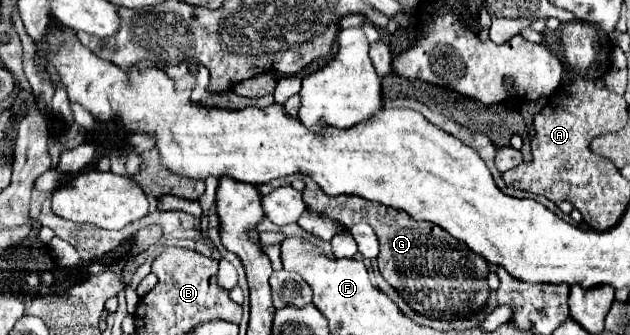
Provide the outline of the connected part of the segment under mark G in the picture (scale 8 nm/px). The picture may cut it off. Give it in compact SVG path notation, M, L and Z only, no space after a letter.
M309 177L301 179L305 183L305 205L317 213L329 215L333 221L345 225L345 229L351 229L355 223L369 223L379 239L379 255L377 255L377 265L379 273L383 279L405 299L405 303L419 315L431 317L431 319L467 319L479 313L487 305L489 297L489 285L487 285L487 275L489 275L489 265L483 261L483 257L477 257L463 241L453 239L445 229L439 225L427 223L427 221L413 221L407 213L401 213L397 209L389 209L387 205L373 203L361 197L345 195L345 197L329 197L321 191L321 187L315 181L309 181Z

